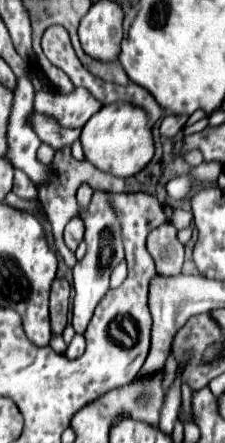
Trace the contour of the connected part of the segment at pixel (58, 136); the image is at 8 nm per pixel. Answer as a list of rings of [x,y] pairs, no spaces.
[[[32,111],[28,115],[28,123],[36,131],[36,135],[54,149],[68,147],[80,137],[80,129],[64,129],[56,121],[48,121],[48,115],[44,115],[44,113]]]

